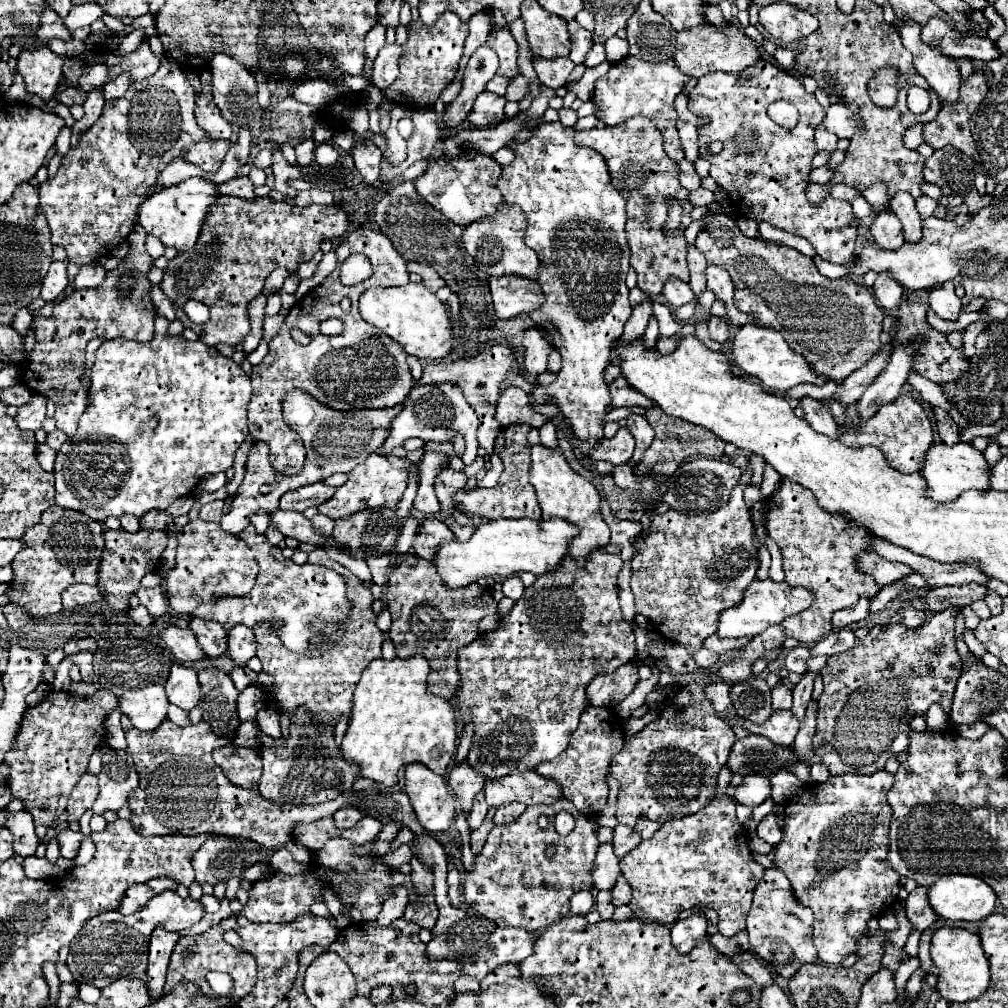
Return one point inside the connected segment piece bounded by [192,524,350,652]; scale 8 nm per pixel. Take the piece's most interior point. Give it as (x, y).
(307, 600)

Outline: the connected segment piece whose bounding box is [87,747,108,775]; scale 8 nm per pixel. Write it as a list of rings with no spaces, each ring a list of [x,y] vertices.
[[[103,747],[101,749],[96,749],[94,751],[94,753],[92,754],[89,764],[88,764],[88,768],[87,768],[87,772],[91,773],[91,774],[99,774],[102,770],[102,756],[108,752],[108,748],[107,747]]]

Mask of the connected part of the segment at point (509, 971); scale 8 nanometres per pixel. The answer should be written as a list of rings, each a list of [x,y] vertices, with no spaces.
[[[502,964],[502,966],[498,966],[492,974],[488,974],[482,982],[480,982],[480,986],[482,988],[488,988],[490,984],[496,984],[496,982],[504,982],[504,980],[508,980],[508,978],[514,978],[514,976],[520,976],[520,970],[518,970],[518,964]]]

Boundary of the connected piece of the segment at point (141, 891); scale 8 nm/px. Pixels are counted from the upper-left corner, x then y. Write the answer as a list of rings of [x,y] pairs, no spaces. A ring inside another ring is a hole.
[[[136,884],[134,888],[130,888],[130,890],[126,892],[126,896],[124,896],[124,900],[122,900],[122,904],[120,904],[118,910],[122,910],[124,914],[132,914],[132,912],[136,912],[138,908],[146,906],[146,902],[148,902],[150,898],[154,898],[154,896],[156,896],[156,892],[154,892],[150,886],[146,886],[146,884]]]

